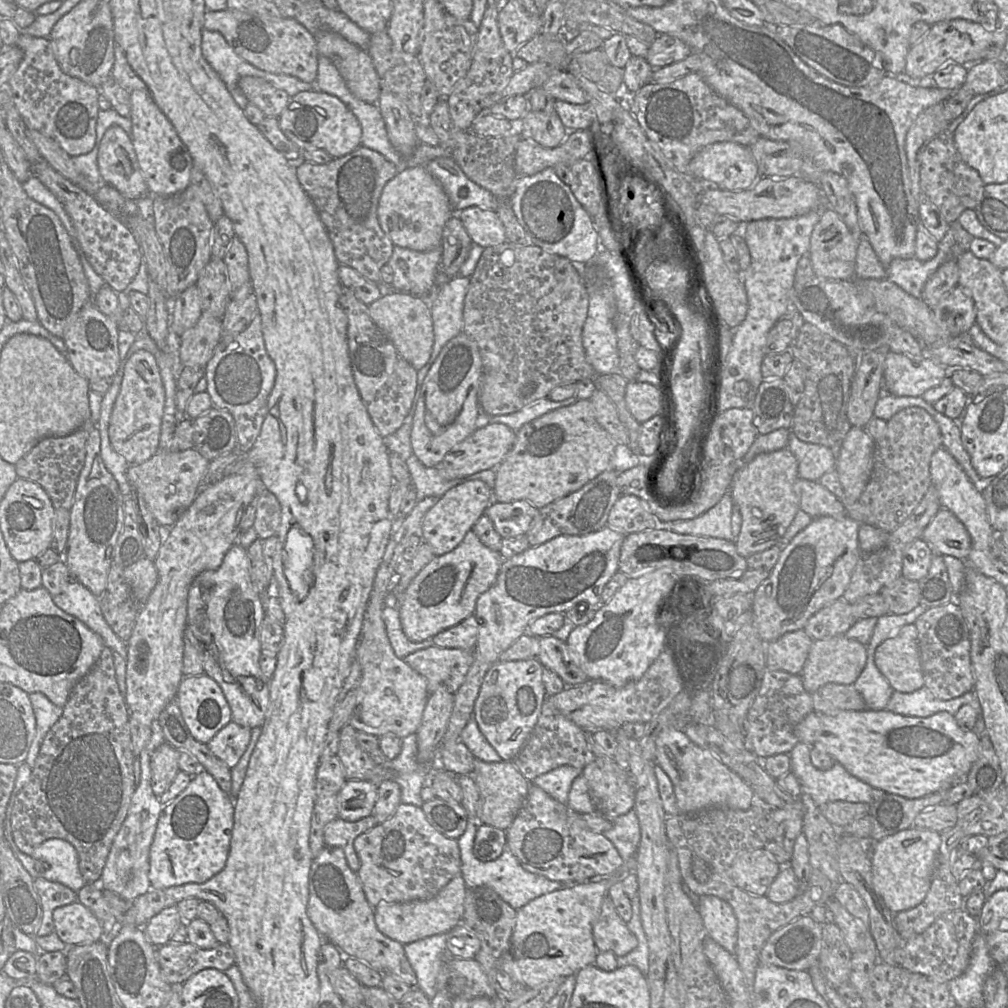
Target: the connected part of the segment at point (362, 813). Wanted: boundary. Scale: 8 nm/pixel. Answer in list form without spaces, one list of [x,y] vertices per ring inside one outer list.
[[[348,780],[338,793],[338,817],[355,822],[373,812],[378,795],[378,784],[370,781]]]

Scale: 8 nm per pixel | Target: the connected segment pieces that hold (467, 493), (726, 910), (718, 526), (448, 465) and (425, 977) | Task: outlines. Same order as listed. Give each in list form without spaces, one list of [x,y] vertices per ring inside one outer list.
[[[469,480],[449,489],[424,516],[421,527],[423,540],[431,545],[435,556],[454,550],[492,502],[493,490],[481,480]]]
[[[703,895],[699,897],[697,909],[707,935],[734,954],[738,938],[738,923],[731,905],[717,896]]]
[[[727,491],[720,501],[700,516],[690,520],[660,523],[663,527],[685,535],[708,536],[733,541],[731,515],[733,498]]]
[[[505,424],[480,425],[472,435],[454,446],[437,468],[446,480],[463,478],[481,471],[496,469],[512,449],[515,440],[516,432]]]
[[[437,934],[404,945],[406,957],[416,973],[419,989],[432,1000],[437,994],[437,976],[441,967],[451,958],[447,949],[446,934]]]

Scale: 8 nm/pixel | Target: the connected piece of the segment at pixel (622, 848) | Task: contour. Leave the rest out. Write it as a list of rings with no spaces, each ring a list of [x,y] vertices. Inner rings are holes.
[[[632,809],[609,819],[612,820],[612,827],[602,834],[613,843],[621,858],[626,861],[635,855],[639,846],[640,827],[637,815]]]

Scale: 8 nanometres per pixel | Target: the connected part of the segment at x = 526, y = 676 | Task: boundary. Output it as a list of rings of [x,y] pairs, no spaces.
[[[536,659],[518,661],[497,661],[484,676],[478,697],[474,704],[473,717],[482,734],[504,761],[513,761],[534,729],[546,692],[542,680],[544,666]]]

